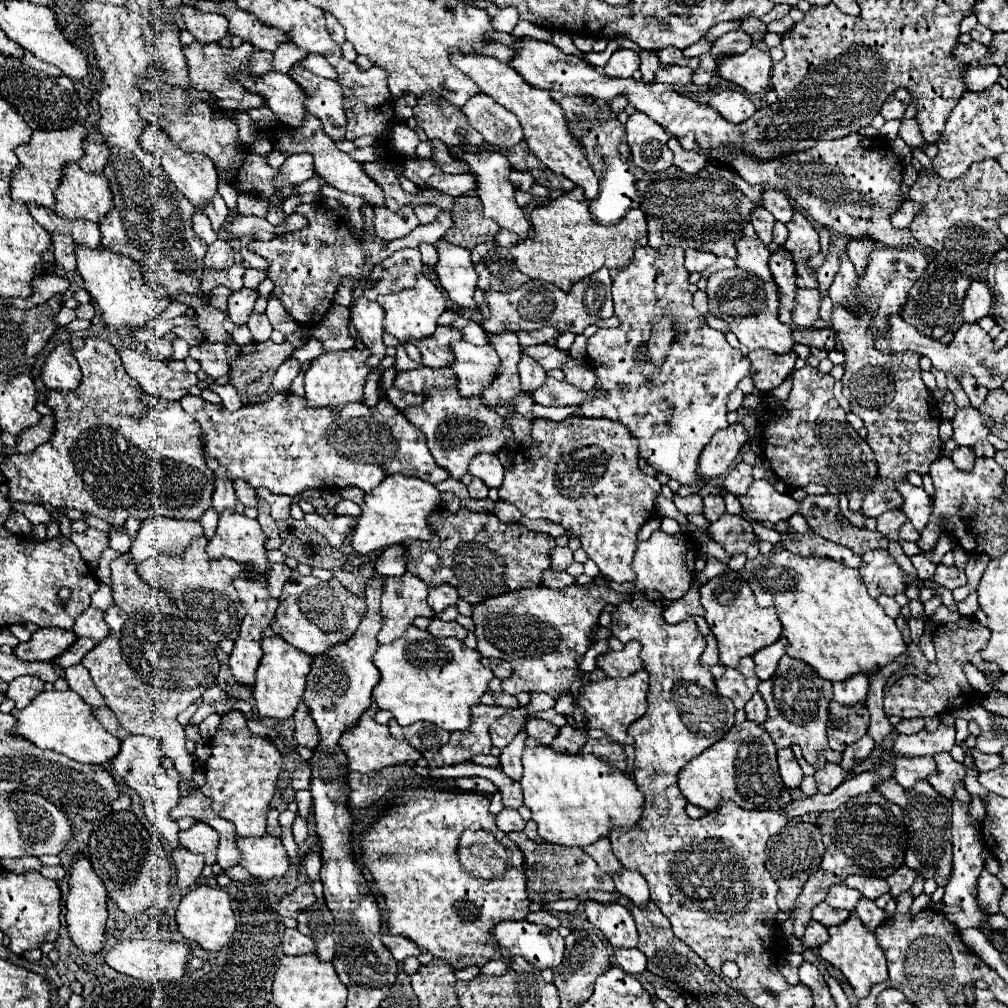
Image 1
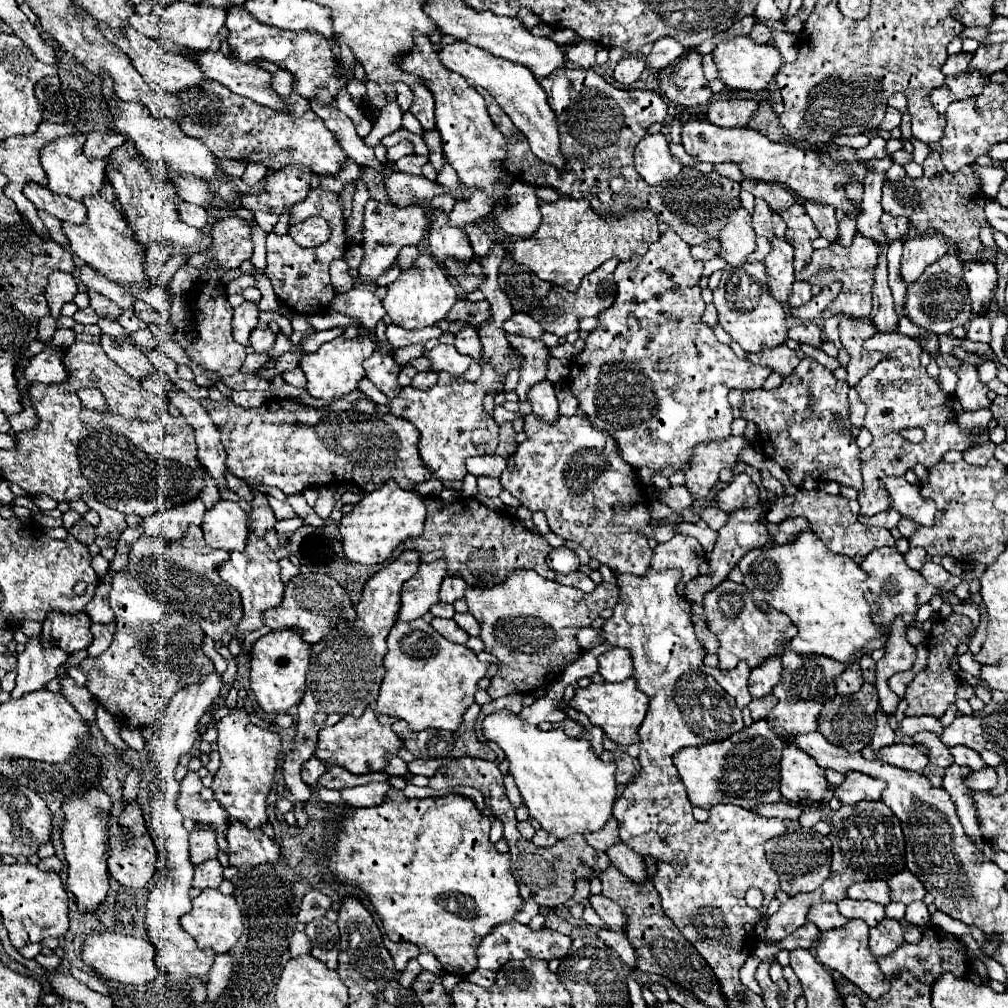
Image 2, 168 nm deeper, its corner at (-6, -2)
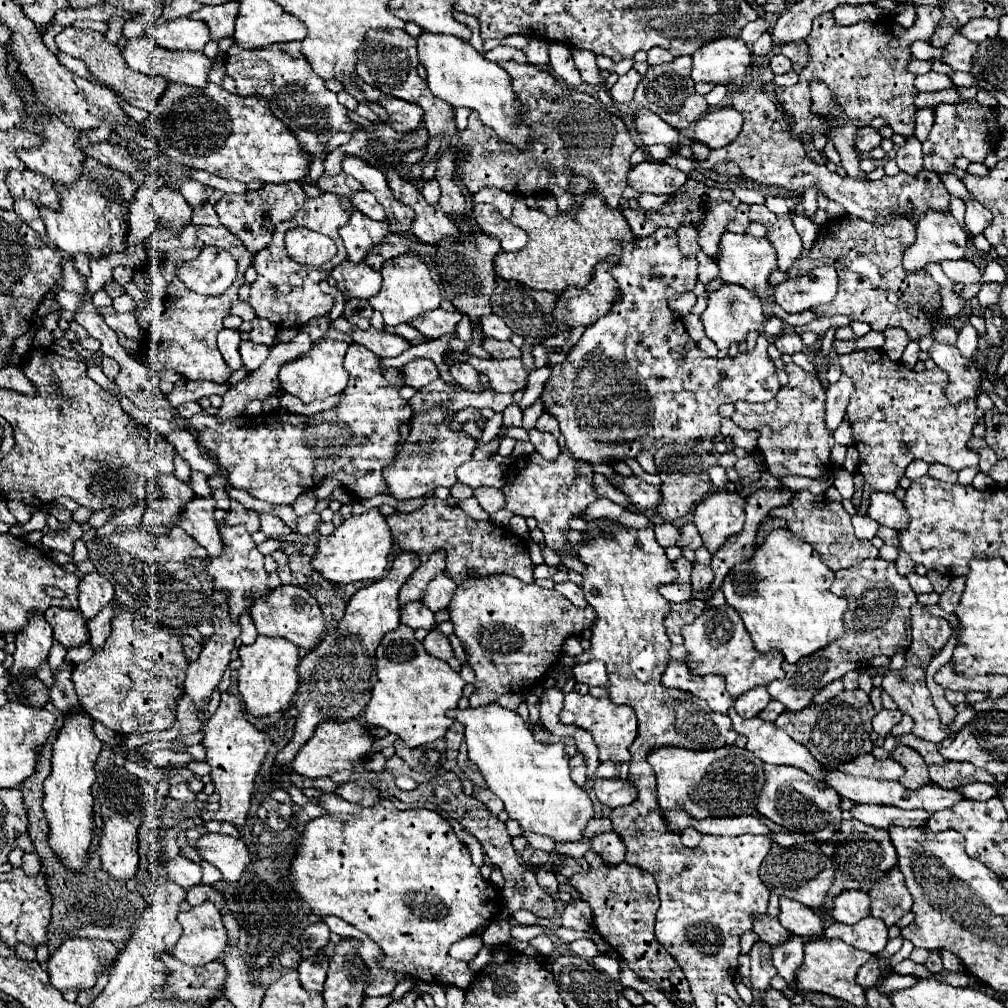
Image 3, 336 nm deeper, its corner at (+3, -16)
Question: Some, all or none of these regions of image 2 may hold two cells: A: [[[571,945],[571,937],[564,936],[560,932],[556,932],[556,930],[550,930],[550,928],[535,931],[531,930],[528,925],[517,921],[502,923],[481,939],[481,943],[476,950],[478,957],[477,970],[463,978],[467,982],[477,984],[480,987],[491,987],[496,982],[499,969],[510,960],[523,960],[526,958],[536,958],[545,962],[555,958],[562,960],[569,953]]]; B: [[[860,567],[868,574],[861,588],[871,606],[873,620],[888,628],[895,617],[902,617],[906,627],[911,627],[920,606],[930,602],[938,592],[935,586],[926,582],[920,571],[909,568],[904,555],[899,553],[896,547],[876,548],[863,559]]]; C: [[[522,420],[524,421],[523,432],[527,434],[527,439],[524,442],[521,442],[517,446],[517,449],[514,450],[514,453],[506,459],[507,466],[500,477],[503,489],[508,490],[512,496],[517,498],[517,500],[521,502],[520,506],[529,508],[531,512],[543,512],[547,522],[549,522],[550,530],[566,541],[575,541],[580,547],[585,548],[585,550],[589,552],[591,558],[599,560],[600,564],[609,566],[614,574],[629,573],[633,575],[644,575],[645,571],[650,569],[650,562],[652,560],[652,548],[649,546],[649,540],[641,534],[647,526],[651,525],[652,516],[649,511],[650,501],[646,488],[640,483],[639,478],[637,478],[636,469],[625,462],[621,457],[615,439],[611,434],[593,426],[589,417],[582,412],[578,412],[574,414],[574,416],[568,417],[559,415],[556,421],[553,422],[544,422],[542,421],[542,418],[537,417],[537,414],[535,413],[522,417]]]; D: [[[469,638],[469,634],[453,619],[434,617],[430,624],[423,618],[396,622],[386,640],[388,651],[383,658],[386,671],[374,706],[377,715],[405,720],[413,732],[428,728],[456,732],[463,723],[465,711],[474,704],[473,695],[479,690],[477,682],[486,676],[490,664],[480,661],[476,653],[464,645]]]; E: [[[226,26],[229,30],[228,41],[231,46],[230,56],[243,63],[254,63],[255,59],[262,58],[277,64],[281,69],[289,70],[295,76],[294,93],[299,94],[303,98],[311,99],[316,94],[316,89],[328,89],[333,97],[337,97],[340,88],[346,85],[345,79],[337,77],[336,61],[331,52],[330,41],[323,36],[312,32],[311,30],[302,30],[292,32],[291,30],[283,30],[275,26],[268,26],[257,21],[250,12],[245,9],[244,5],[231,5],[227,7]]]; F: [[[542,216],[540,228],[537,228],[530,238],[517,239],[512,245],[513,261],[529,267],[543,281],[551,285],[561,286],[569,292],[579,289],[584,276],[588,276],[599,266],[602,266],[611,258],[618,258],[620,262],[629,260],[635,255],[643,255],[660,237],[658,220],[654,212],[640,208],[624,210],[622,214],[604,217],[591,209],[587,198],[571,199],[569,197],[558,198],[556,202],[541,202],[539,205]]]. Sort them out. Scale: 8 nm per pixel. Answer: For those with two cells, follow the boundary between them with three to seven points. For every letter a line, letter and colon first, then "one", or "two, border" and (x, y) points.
A: one
B: one
C: one
D: two, border (430, 622), (439, 633), (450, 641), (463, 645)
E: one
F: one

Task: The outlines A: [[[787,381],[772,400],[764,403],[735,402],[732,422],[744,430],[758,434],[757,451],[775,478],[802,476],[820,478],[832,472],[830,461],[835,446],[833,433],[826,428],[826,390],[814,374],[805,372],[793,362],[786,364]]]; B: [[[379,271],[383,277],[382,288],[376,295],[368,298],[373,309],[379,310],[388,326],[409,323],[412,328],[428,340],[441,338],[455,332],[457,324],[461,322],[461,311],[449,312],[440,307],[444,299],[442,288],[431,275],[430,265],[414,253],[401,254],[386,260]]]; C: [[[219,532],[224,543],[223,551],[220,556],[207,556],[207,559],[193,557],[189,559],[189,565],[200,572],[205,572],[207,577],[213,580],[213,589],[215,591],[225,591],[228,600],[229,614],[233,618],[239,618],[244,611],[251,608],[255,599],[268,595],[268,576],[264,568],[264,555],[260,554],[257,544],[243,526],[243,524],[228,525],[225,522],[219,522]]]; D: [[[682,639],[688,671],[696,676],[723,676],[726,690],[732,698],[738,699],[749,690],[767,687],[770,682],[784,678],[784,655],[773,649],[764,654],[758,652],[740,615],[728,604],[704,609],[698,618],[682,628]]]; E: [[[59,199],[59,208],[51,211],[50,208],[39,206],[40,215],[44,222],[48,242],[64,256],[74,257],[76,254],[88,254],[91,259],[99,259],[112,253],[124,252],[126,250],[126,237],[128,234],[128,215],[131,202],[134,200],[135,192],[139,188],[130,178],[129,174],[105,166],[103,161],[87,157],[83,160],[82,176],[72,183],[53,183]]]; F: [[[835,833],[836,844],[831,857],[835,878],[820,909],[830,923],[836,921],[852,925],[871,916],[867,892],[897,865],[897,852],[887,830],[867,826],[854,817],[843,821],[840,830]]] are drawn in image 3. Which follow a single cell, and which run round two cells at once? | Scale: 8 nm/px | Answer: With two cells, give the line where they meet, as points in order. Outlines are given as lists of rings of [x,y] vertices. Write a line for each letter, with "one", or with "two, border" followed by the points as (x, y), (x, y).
A: one
B: two, border (440, 308), (436, 307), (428, 310), (408, 322)
C: one
D: one
E: one
F: two, border (866, 892), (860, 889), (841, 891), (832, 900), (828, 911), (833, 920)

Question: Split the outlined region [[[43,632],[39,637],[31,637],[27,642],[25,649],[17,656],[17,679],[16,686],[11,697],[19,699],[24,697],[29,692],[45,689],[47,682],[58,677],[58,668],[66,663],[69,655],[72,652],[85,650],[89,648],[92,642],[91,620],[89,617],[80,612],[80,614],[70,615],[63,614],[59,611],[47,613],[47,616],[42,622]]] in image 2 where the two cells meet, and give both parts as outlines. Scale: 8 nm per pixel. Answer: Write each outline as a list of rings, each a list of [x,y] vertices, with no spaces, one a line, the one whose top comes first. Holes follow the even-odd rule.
[[[52,611],[47,613],[42,624],[43,632],[39,636],[42,648],[57,646],[67,654],[72,654],[89,648],[92,642],[92,623],[84,612],[70,615]]]
[[[31,637],[25,649],[17,656],[16,686],[11,697],[19,699],[29,692],[45,689],[47,682],[58,677],[58,668],[70,654],[57,648],[42,648],[40,637]]]

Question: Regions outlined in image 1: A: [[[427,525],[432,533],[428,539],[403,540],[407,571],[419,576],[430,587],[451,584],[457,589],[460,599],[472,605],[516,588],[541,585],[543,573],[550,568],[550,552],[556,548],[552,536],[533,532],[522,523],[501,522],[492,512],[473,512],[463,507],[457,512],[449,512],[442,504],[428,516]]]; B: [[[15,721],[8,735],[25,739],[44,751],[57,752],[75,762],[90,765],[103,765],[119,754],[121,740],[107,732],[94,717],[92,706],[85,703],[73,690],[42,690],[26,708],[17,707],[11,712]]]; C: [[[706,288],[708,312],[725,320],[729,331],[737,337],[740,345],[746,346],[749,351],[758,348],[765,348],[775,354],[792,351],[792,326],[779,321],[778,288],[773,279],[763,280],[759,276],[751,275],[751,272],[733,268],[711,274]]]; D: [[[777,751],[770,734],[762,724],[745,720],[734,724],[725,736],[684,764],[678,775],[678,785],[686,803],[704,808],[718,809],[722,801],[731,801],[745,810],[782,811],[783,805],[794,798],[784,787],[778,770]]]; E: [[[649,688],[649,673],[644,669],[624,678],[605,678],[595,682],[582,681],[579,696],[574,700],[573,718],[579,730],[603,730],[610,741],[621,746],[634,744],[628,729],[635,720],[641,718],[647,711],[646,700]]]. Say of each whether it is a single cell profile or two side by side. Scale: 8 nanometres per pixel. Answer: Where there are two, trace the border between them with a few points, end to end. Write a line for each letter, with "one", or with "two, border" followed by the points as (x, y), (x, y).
A: one
B: one
C: one
D: one
E: one

